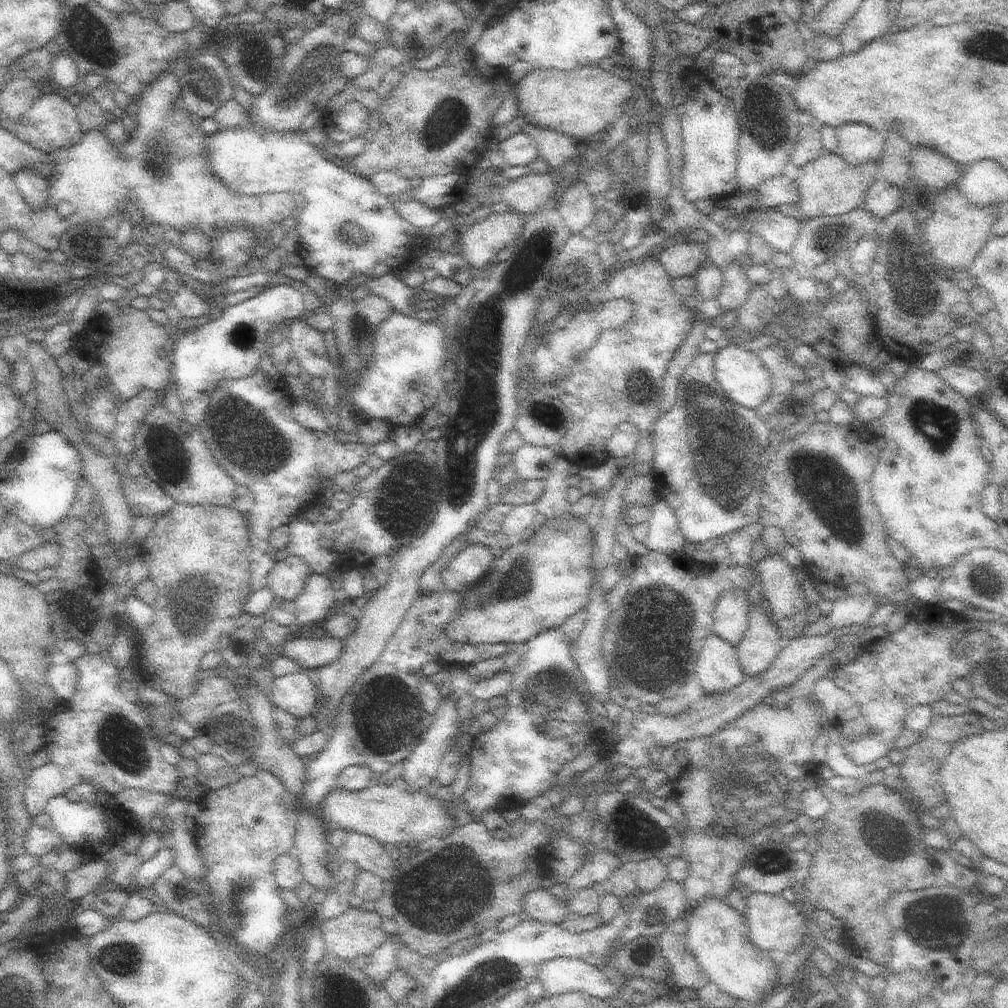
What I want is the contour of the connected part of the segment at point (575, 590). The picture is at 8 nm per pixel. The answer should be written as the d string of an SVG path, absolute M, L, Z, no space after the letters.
M563 514L547 520L543 526L535 526L535 536L521 538L515 546L509 546L493 564L491 572L473 588L465 592L465 608L459 618L445 626L449 640L461 644L517 644L521 648L537 634L545 630L565 628L565 622L587 610L591 590L597 582L591 554L595 552L595 530L583 518Z

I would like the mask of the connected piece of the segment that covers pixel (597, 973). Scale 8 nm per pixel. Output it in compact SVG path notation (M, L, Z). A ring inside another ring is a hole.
M553 958L543 962L535 980L543 986L547 996L583 992L605 1002L617 996L617 988L597 966L577 958Z

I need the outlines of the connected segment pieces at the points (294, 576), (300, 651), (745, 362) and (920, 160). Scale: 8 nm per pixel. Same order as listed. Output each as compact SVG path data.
M287 556L285 560L277 562L269 576L267 576L267 588L275 598L283 600L297 600L297 596L307 586L307 580L313 576L311 566L299 558L299 556Z
M297 636L295 640L283 646L283 652L285 652L283 656L291 658L295 664L305 668L307 672L313 672L337 662L345 654L345 646L347 646L345 640L339 640L333 636L317 638L317 640Z
M729 346L723 348L715 354L715 378L721 384L723 392L729 396L731 402L735 402L737 406L745 408L745 410L757 410L759 406L763 406L773 392L773 378L771 372L767 370L767 366L761 362L761 358L751 352L747 346Z
M917 146L911 154L911 168L915 182L931 186L933 190L945 190L963 178L963 168L957 170L957 164L947 156L931 150L929 146Z

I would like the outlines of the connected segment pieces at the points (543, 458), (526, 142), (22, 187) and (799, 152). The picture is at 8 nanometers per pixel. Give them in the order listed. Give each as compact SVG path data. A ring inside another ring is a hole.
M521 444L513 454L517 476L525 480L545 480L551 464L555 462L555 454L549 448Z
M521 130L519 134L507 138L505 142L499 144L501 156L505 160L505 166L529 166L535 158L539 158L539 150L535 142Z
M21 170L13 176L13 182L19 188L19 194L23 196L23 200L31 206L31 210L43 212L47 208L49 202L49 182L33 172L33 170Z
M805 124L805 126L799 126L799 136L797 136L797 144L795 144L795 150L791 154L791 164L801 168L809 162L813 162L815 158L819 156L825 156L827 154L827 148L821 144L821 132L819 132L819 126L811 126L811 124Z

